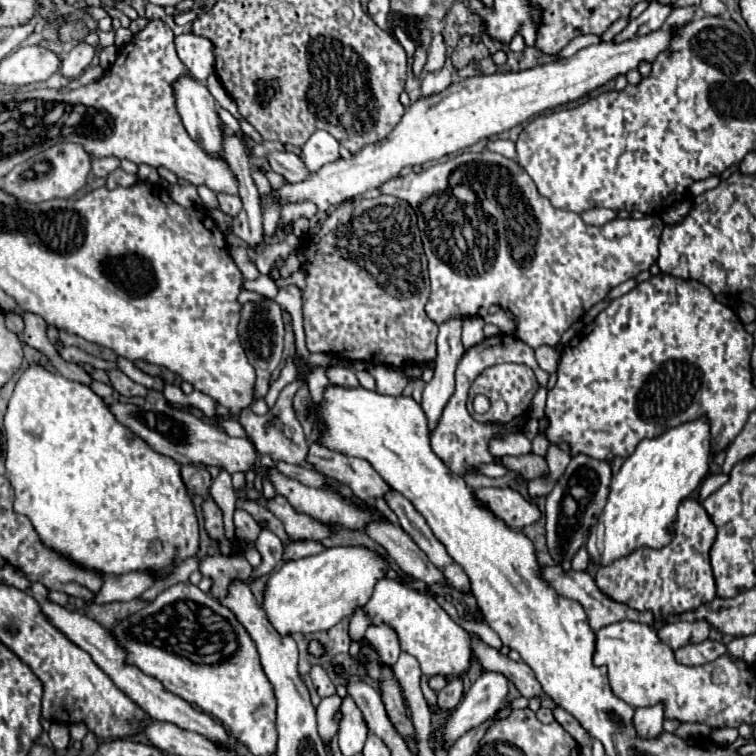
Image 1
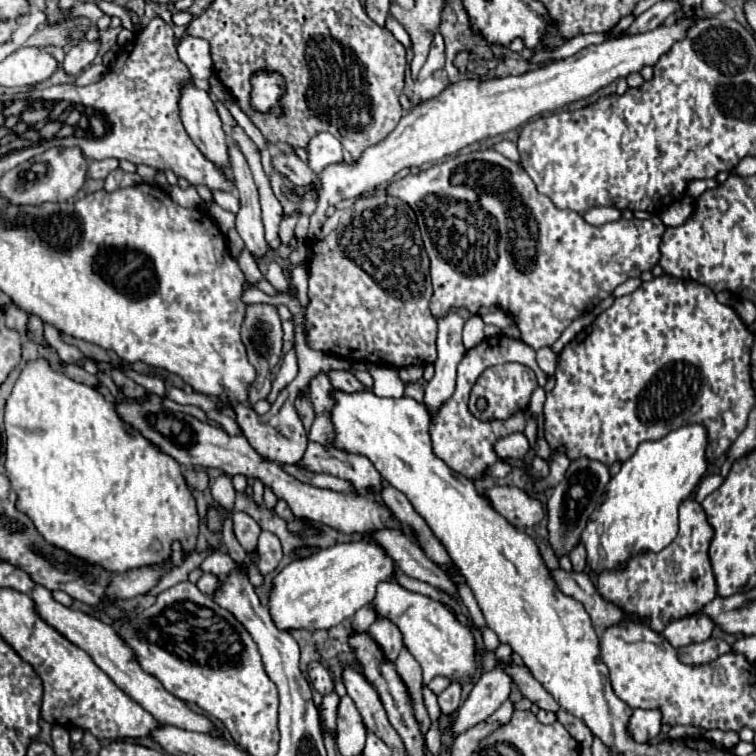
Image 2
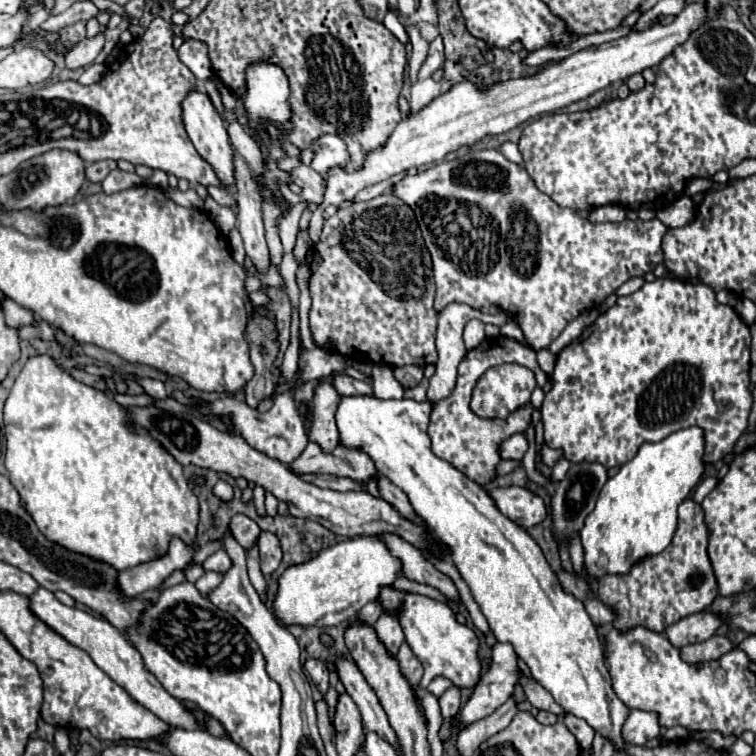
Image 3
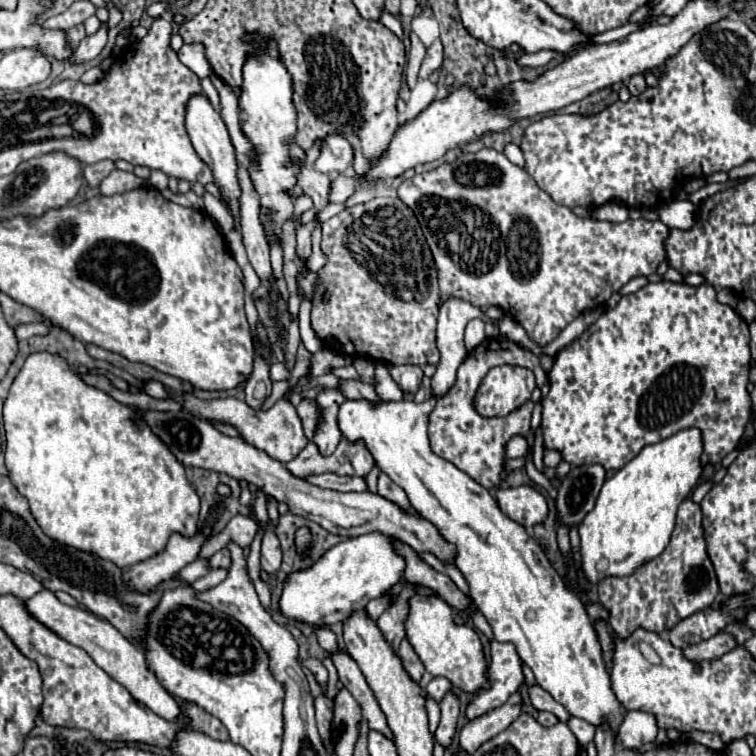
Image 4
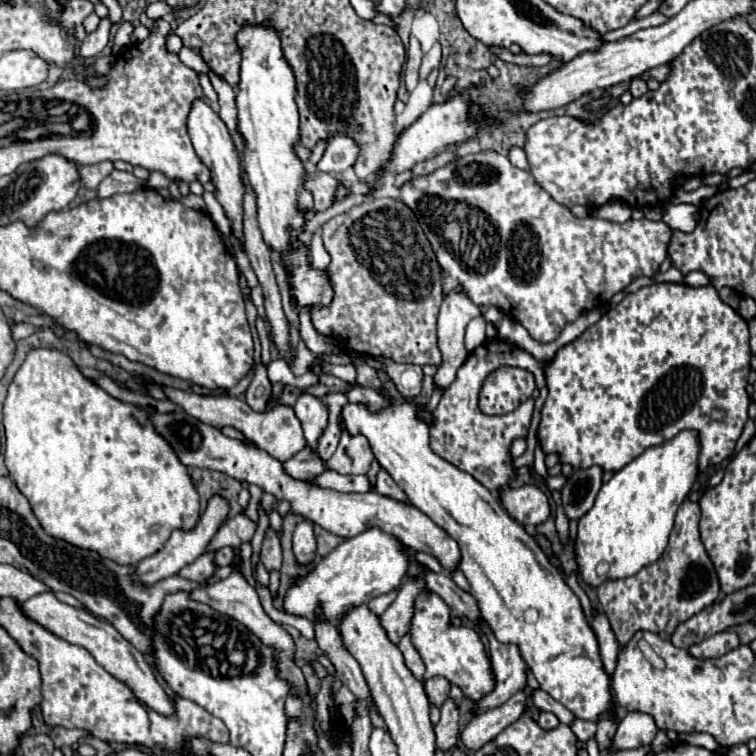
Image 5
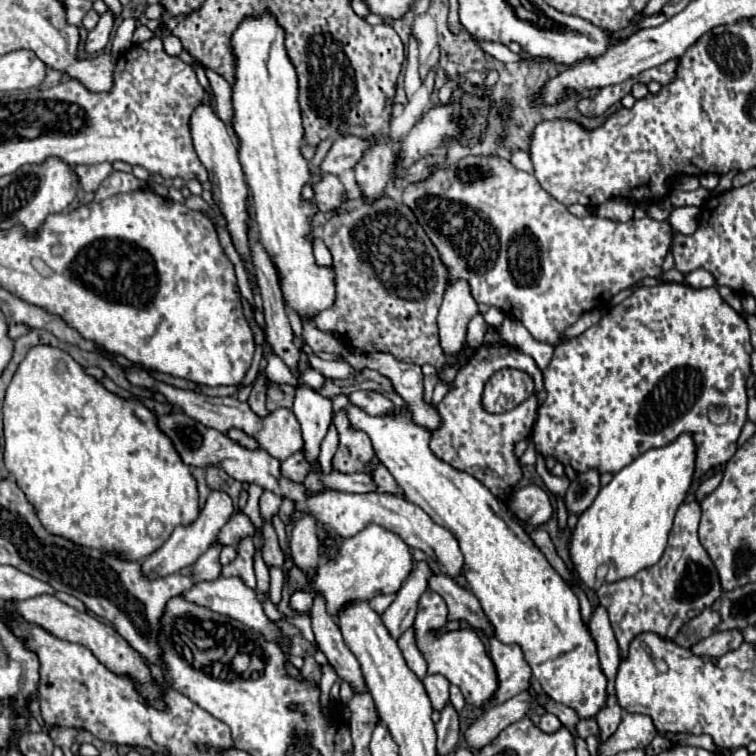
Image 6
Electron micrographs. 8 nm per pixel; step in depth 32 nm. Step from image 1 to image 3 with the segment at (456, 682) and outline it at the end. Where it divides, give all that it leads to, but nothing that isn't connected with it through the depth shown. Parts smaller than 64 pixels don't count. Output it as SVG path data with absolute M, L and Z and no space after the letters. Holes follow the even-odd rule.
M450 686L442 698L438 698L440 702L440 708L442 708L442 728L440 728L440 738L446 740L448 734L452 732L452 722L454 722L454 716L458 714L460 710L460 688L458 686Z

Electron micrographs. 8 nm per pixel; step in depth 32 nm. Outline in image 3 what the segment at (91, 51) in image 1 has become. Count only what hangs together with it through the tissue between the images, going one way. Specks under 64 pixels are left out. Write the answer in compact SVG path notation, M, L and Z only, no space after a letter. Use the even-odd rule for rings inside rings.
M98 34L96 38L84 38L80 40L70 52L66 52L66 68L68 70L78 70L82 66L88 66L102 50L104 46L104 36Z

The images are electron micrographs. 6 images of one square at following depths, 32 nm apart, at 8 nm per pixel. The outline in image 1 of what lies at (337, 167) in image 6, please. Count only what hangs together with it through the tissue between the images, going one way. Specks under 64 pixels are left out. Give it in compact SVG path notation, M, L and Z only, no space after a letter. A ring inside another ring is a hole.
M316 130L306 142L304 146L300 148L300 158L304 162L304 166L310 170L310 172L316 172L320 166L328 164L328 162L334 162L340 158L340 152L338 152L338 146L340 142L330 136L326 130Z

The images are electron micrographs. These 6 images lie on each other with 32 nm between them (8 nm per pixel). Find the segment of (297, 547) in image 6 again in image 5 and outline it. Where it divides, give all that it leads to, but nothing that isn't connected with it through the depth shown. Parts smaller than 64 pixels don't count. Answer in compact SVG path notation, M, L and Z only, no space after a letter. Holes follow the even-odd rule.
M304 520L294 530L294 554L298 562L310 562L314 560L314 550L316 550L316 540L314 540L312 522Z

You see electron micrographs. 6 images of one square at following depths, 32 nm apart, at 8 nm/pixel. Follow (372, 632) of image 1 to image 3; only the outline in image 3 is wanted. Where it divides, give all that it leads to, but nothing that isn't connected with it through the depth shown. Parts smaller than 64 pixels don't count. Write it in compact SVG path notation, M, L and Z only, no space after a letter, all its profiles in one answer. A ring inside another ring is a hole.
M382 614L382 616L372 624L372 628L374 628L374 632L378 634L378 640L386 646L388 654L390 654L390 656L396 656L400 644L404 642L404 632L402 632L402 628L400 628L396 616Z

